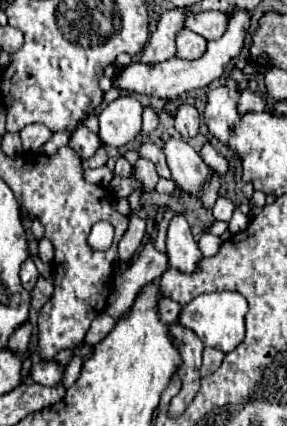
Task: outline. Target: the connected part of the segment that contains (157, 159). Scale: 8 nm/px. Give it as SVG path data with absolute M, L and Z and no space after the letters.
M144 142L144 144L138 148L138 152L140 152L140 156L144 156L144 158L148 158L148 160L152 160L152 162L156 164L156 170L158 170L158 176L160 176L160 178L172 180L172 174L170 174L168 166L166 166L166 158L164 158L162 150L160 150L156 144Z

